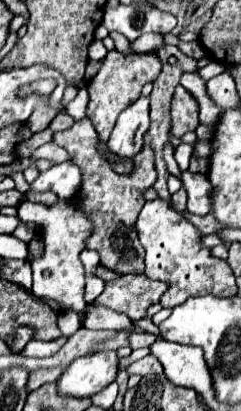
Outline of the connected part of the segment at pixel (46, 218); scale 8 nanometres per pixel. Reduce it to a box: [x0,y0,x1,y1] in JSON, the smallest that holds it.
[17,200,93,312]

